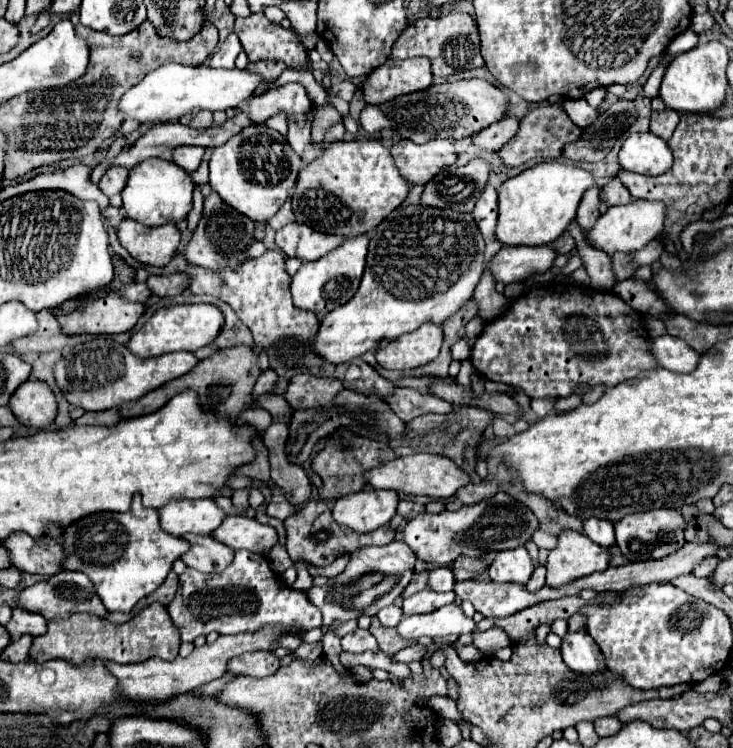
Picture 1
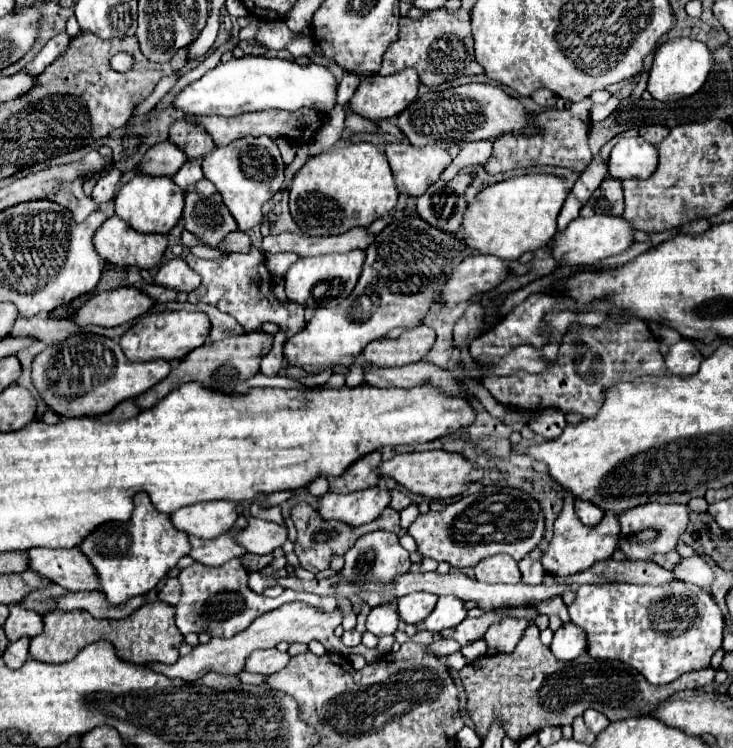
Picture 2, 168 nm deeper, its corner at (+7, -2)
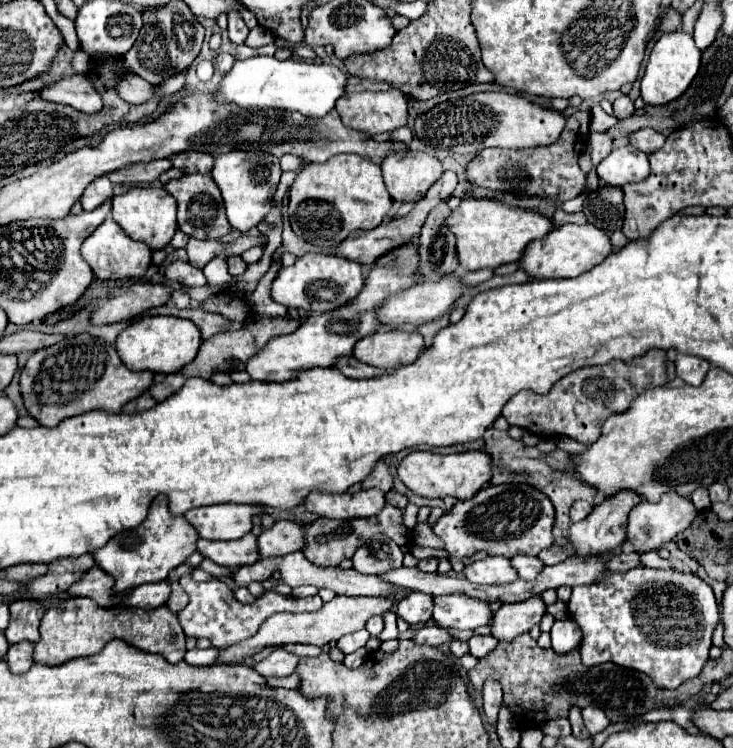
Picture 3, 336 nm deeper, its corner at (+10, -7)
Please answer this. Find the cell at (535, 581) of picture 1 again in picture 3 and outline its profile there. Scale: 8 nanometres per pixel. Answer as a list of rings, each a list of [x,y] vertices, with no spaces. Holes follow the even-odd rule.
[[[527,554],[513,556],[511,564],[517,570],[519,578],[523,578],[523,580],[535,580],[537,574],[543,570],[543,562],[537,556],[527,556]]]

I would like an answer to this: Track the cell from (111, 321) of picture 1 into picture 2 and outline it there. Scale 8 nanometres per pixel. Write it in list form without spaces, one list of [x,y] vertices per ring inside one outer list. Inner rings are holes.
[[[118,287],[94,295],[86,305],[82,305],[76,315],[76,325],[100,325],[100,327],[118,327],[130,323],[144,315],[154,305],[148,295],[136,287]]]

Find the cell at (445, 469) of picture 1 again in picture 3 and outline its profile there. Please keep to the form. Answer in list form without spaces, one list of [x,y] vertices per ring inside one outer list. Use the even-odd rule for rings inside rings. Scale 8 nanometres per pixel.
[[[411,452],[399,464],[401,482],[419,496],[425,498],[445,498],[455,496],[459,500],[473,498],[489,480],[491,480],[491,456],[477,452],[461,452],[461,454],[435,454],[435,452]]]

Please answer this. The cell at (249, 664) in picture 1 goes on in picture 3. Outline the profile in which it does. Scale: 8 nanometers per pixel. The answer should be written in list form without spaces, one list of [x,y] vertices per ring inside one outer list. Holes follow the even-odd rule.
[[[277,648],[263,662],[255,664],[253,668],[261,676],[269,678],[269,676],[289,676],[289,674],[295,672],[297,664],[299,664],[299,656],[295,656],[291,652],[285,652],[283,648]]]

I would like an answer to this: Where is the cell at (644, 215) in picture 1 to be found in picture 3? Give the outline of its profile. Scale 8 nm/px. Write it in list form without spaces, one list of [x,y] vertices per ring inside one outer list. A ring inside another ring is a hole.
[[[565,224],[559,228],[553,228],[549,236],[541,240],[539,252],[537,252],[537,240],[527,244],[523,256],[519,258],[519,268],[523,268],[531,278],[575,278],[593,266],[601,264],[605,256],[613,250],[611,238],[607,232],[601,232],[599,228],[593,228],[593,224],[577,226],[577,224]]]

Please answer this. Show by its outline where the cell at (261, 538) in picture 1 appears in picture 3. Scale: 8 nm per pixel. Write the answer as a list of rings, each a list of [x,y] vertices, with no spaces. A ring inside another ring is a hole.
[[[281,520],[259,536],[261,556],[285,556],[303,550],[303,546],[305,546],[303,524],[295,520]]]

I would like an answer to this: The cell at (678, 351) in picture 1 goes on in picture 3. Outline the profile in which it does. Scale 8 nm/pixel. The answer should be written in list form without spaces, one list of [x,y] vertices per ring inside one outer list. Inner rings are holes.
[[[677,354],[675,368],[681,380],[685,380],[691,386],[699,386],[709,370],[709,362],[699,356],[691,356],[691,354]]]

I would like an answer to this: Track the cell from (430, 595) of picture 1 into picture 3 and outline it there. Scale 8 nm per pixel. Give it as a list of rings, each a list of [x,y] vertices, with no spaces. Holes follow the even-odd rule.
[[[411,592],[397,604],[397,616],[401,616],[407,624],[425,624],[431,620],[431,612],[433,596],[423,592]]]

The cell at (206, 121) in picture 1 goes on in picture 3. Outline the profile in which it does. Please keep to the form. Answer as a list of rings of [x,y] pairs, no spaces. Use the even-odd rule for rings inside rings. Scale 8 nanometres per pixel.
[[[181,152],[171,158],[171,164],[183,174],[209,174],[213,168],[213,156],[205,152]]]

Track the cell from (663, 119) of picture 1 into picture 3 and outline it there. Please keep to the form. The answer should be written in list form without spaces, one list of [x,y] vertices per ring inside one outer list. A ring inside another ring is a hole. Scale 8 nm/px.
[[[641,128],[641,130],[637,130],[629,136],[629,142],[637,150],[641,150],[645,154],[651,154],[665,144],[665,136],[659,134],[657,130],[653,130],[653,128]]]

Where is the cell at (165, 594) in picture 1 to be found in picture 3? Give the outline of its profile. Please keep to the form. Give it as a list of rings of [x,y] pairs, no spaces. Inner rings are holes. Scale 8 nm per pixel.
[[[173,582],[171,588],[173,588],[173,592],[171,592],[171,598],[169,598],[169,602],[167,602],[167,608],[177,614],[177,612],[181,612],[181,610],[189,604],[189,596],[187,596],[187,592],[179,586],[179,582]]]

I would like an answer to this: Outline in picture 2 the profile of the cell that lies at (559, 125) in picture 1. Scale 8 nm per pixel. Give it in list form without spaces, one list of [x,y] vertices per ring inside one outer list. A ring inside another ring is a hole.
[[[584,99],[584,101],[572,103],[572,107],[564,111],[546,109],[534,117],[530,133],[500,135],[494,141],[492,159],[484,163],[484,169],[490,175],[498,175],[504,171],[512,171],[518,167],[530,167],[530,165],[562,165],[562,167],[572,167],[576,171],[584,171],[588,163],[592,161],[592,153],[588,147],[590,107],[592,107],[592,101]]]

